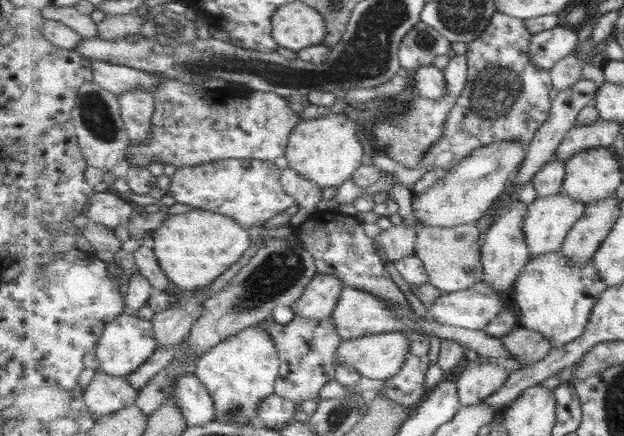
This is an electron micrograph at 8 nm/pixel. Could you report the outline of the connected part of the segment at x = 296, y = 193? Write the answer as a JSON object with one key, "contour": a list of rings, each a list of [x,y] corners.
{"contour":[[[288,167],[280,174],[280,184],[284,191],[300,203],[300,209],[295,217],[291,218],[290,225],[294,229],[304,225],[308,216],[317,211],[318,204],[322,200],[322,188],[316,186],[312,180],[300,176],[298,172]]]}

